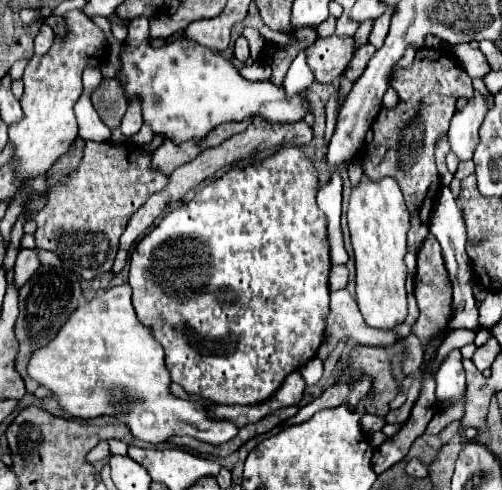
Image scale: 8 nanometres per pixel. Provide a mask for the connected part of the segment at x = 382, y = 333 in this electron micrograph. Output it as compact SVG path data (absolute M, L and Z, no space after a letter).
M348 290L330 292L330 312L327 316L329 325L328 328L326 328L326 330L328 330L330 340L328 340L328 344L326 344L326 346L322 346L322 348L318 350L318 356L324 360L324 358L328 356L328 352L336 346L336 342L338 342L340 338L354 338L358 344L364 344L364 346L392 346L400 336L402 336L402 338L406 338L406 336L412 332L412 324L416 322L419 316L419 309L414 294L409 293L407 300L409 308L408 316L406 316L406 322L404 322L404 324L400 324L400 326L396 326L396 328L392 328L392 330L374 330L374 328L366 326L364 318L360 316L358 304L352 300L352 296L348 294Z

